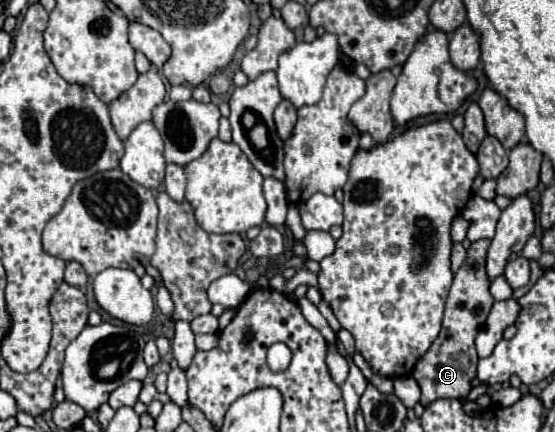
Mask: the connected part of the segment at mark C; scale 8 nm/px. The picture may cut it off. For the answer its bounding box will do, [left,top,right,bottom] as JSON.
[414,239,494,407]

